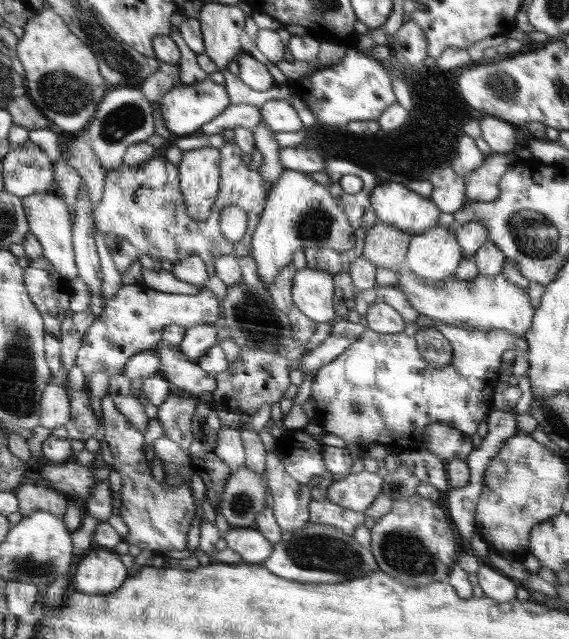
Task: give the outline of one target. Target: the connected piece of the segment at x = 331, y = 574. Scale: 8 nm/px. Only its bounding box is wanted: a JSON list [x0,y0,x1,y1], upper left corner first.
[260,521,378,583]

